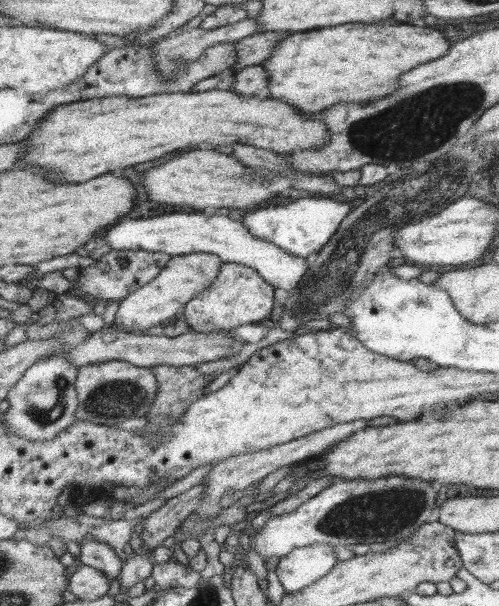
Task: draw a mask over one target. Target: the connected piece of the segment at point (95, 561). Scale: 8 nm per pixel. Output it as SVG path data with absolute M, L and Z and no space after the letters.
M86 537L80 547L80 562L83 565L98 569L102 575L110 578L113 585L122 573L124 561L122 557L114 553L107 543L98 543L92 537Z

